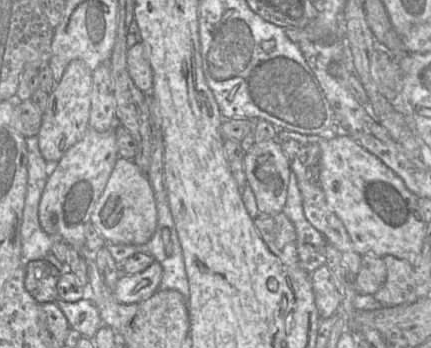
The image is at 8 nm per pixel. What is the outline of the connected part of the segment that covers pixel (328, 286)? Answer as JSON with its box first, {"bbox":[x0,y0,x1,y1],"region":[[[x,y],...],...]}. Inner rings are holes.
{"bbox":[311,264,341,319],"region":[[[327,264],[312,272],[311,280],[320,318],[327,319],[336,314],[341,307],[341,294],[333,281]]]}

